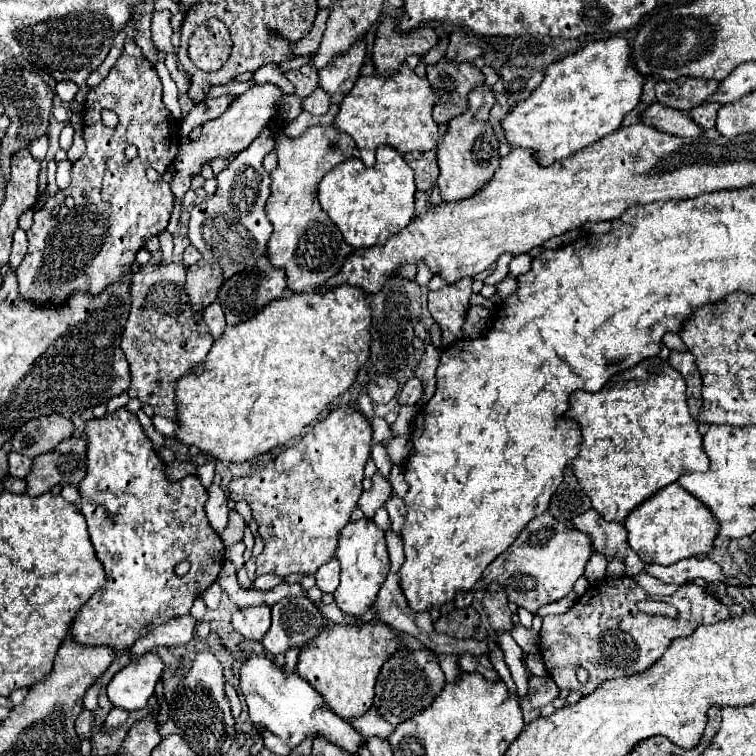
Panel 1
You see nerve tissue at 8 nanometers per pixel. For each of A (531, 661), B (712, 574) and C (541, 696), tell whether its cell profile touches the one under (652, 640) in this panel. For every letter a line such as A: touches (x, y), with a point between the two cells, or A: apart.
A: touches (542, 662)
B: touches (685, 583)
C: touches (554, 681)

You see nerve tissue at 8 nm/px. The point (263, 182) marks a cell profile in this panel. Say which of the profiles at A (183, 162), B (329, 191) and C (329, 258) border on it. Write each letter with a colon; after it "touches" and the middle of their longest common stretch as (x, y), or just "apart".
A: touches (251, 143)
B: apart
C: touches (266, 214)

